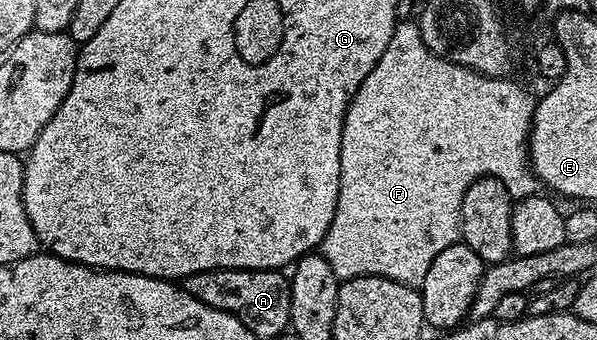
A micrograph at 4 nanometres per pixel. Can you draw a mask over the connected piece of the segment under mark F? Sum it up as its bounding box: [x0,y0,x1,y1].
[320,20,540,289]

